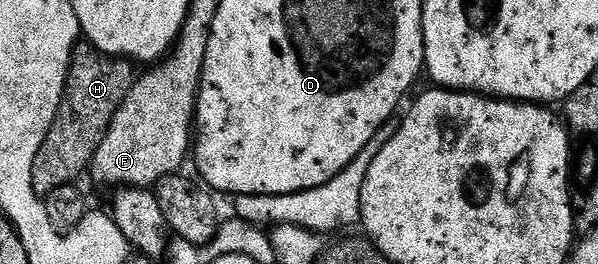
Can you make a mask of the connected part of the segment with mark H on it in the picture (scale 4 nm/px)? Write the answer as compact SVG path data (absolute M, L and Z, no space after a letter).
M88 44L78 45L74 50L61 113L53 121L43 148L39 148L35 156L33 187L38 194L48 196L57 188L76 183L77 177L90 169L99 144L107 136L109 125L131 92L135 81L133 69L132 61L110 58Z

